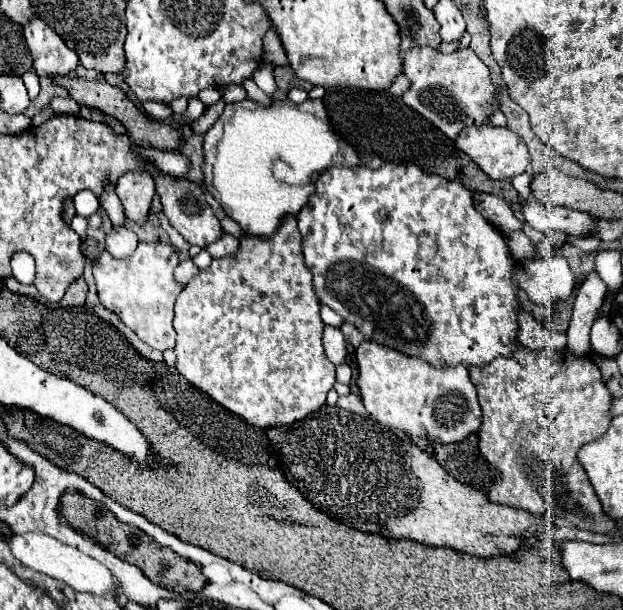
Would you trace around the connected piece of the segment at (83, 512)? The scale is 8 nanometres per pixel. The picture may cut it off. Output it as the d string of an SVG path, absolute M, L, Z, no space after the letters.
M65 493L61 497L61 503L59 503L59 511L61 515L65 517L65 521L89 535L91 539L95 539L99 545L103 545L107 551L111 551L113 555L117 555L119 559L127 561L127 563L133 563L137 567L143 569L143 573L159 587L165 587L165 589L171 589L171 591L177 591L177 593L185 593L185 591L201 591L205 585L207 585L207 579L205 575L201 573L201 567L195 565L193 561L187 561L183 557L179 557L177 553L173 553L171 549L167 547L161 547L157 541L153 541L147 533L143 533L141 529L129 525L129 523L123 523L119 521L105 505L81 495L81 493Z

